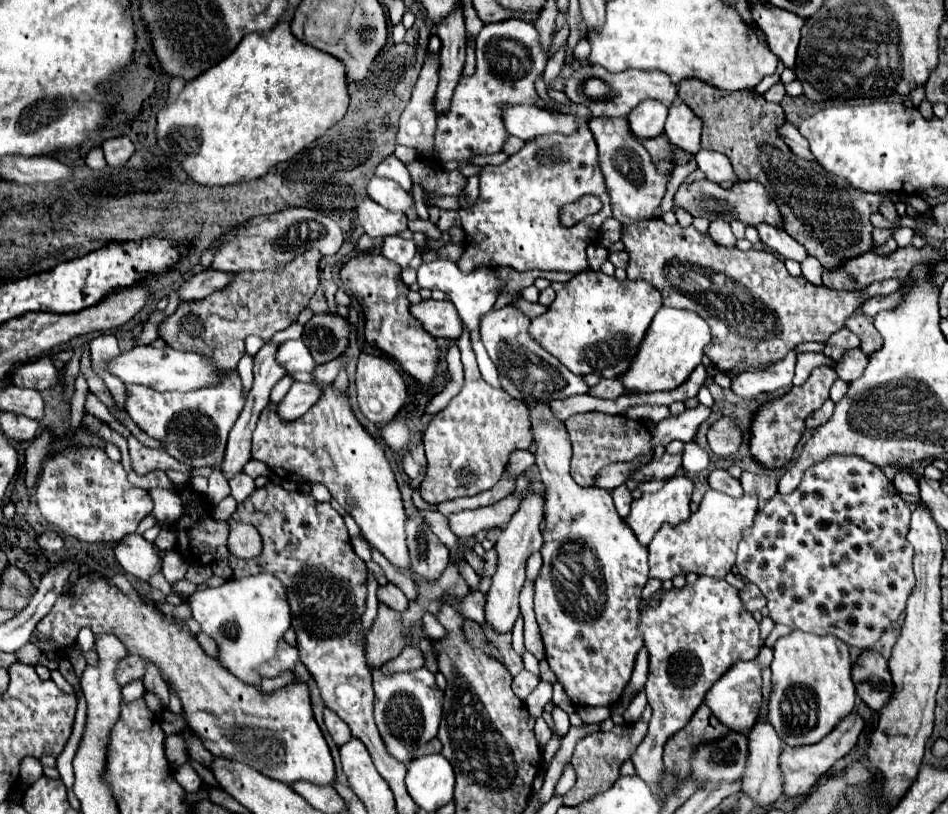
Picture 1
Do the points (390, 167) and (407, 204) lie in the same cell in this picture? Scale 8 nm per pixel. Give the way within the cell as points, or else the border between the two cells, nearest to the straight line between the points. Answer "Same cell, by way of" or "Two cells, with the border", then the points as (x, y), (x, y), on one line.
Two cells, with the border (374, 177), (395, 181), (396, 185), (399, 185), (401, 186), (401, 188), (403, 188), (403, 190), (410, 192)

